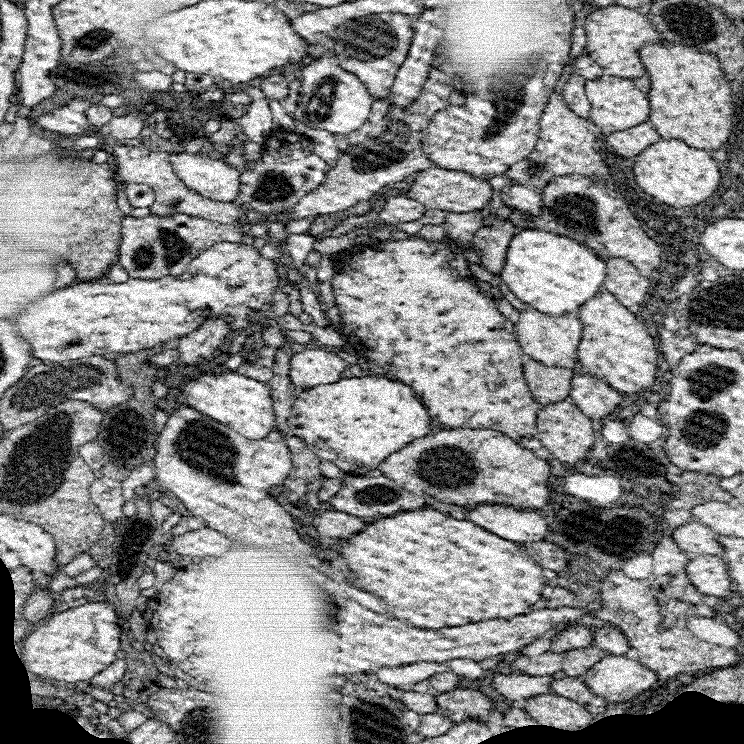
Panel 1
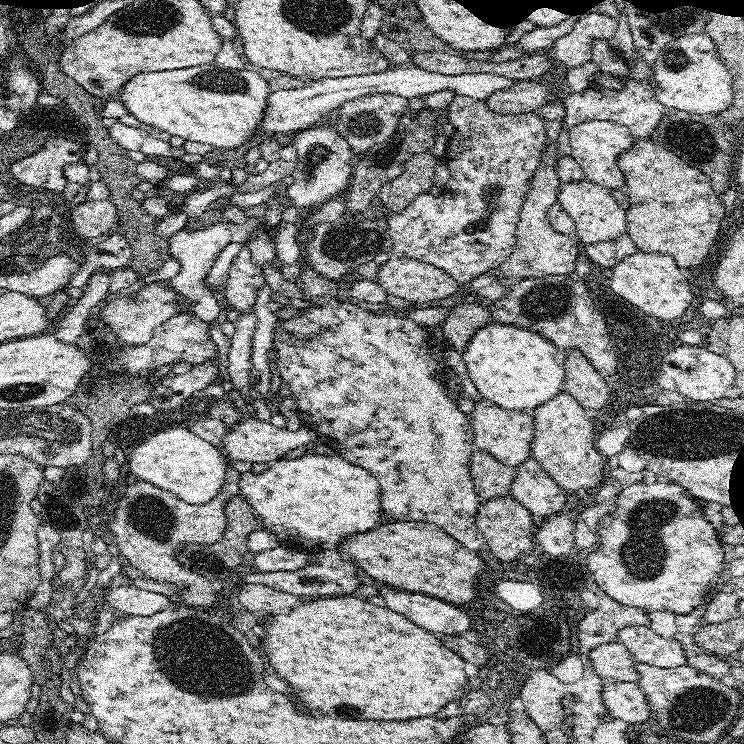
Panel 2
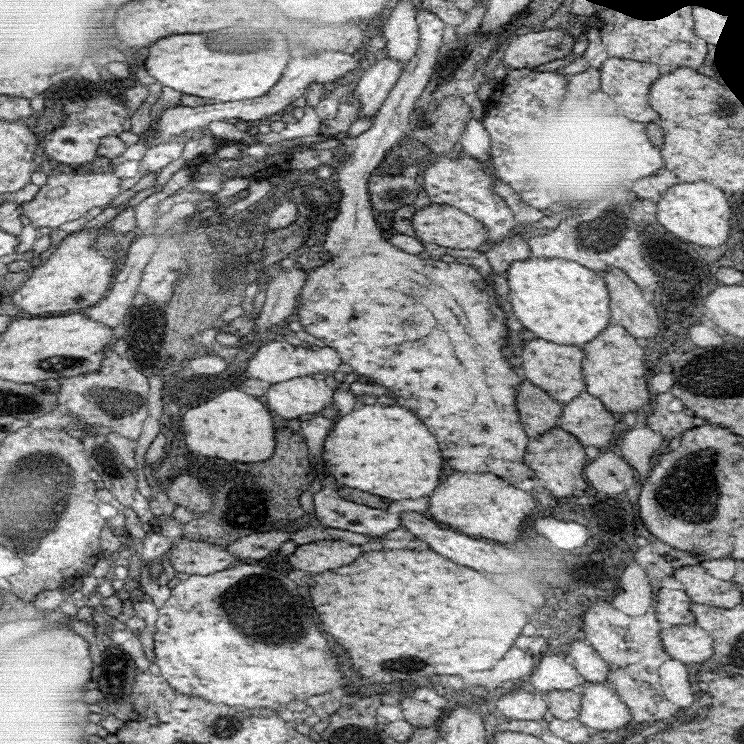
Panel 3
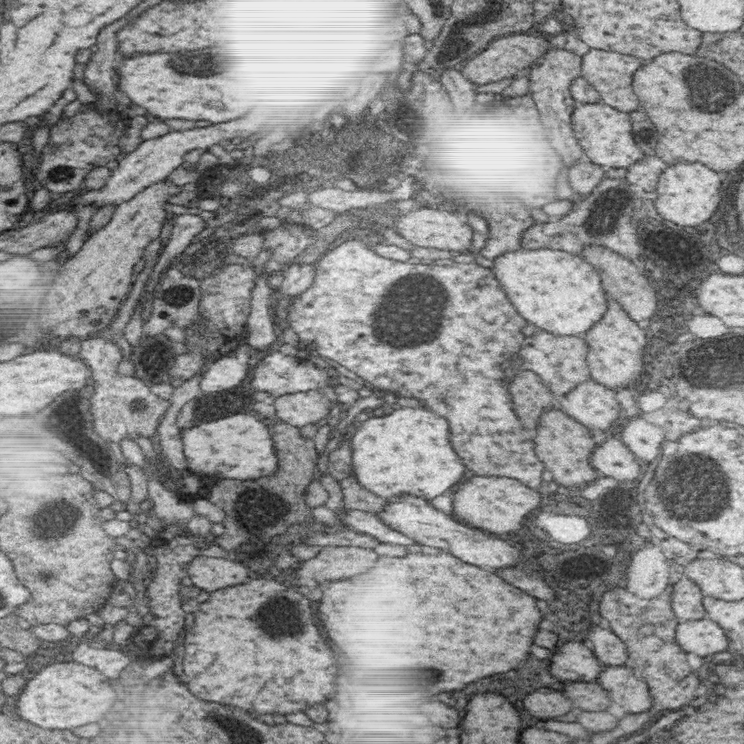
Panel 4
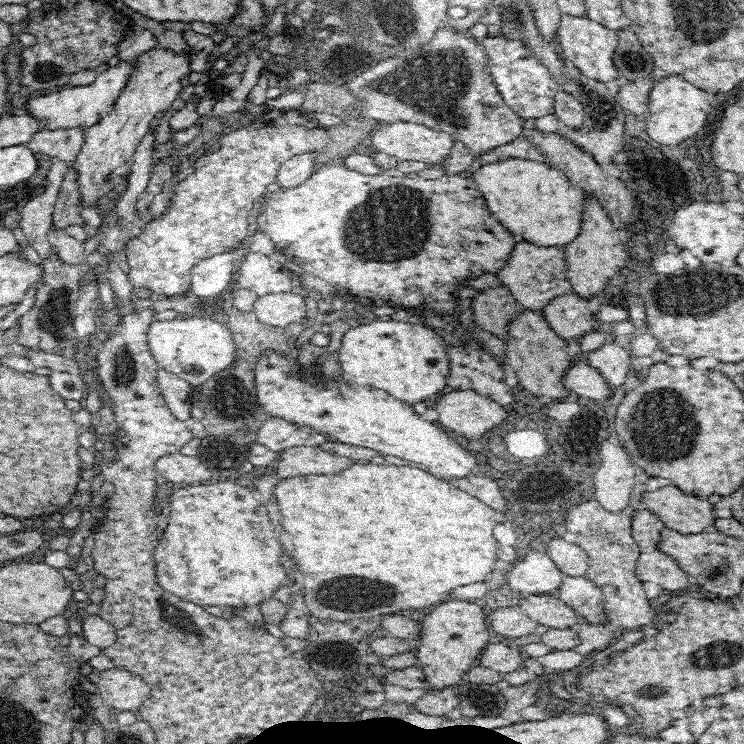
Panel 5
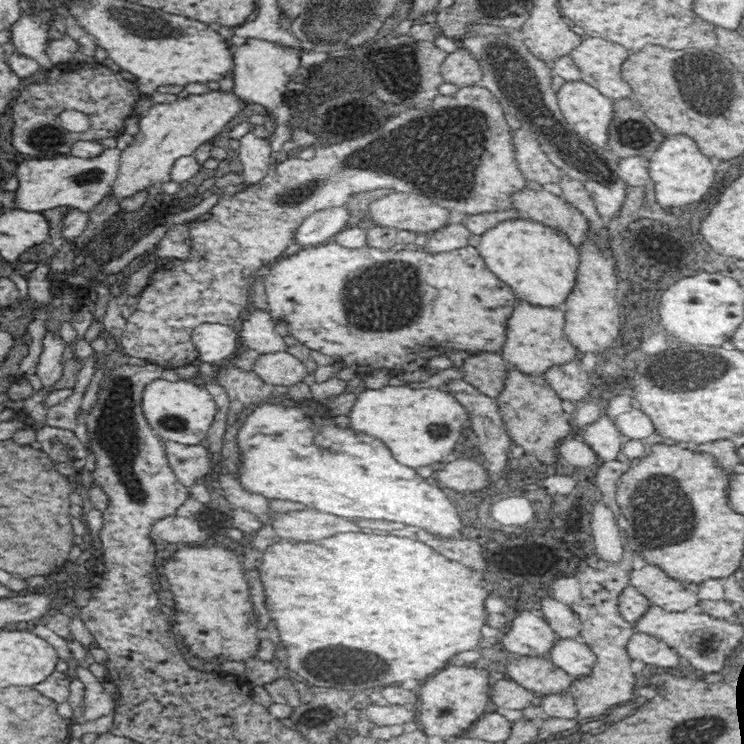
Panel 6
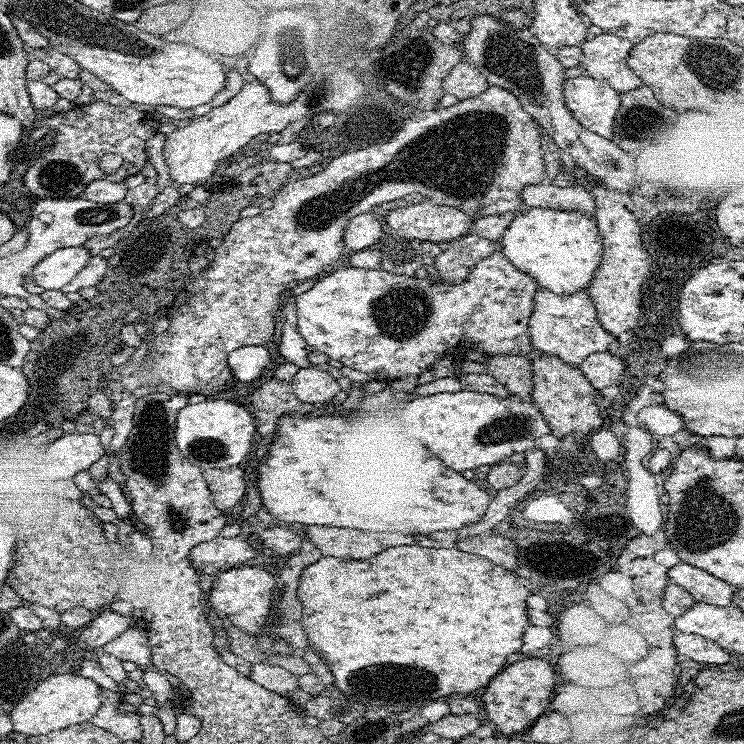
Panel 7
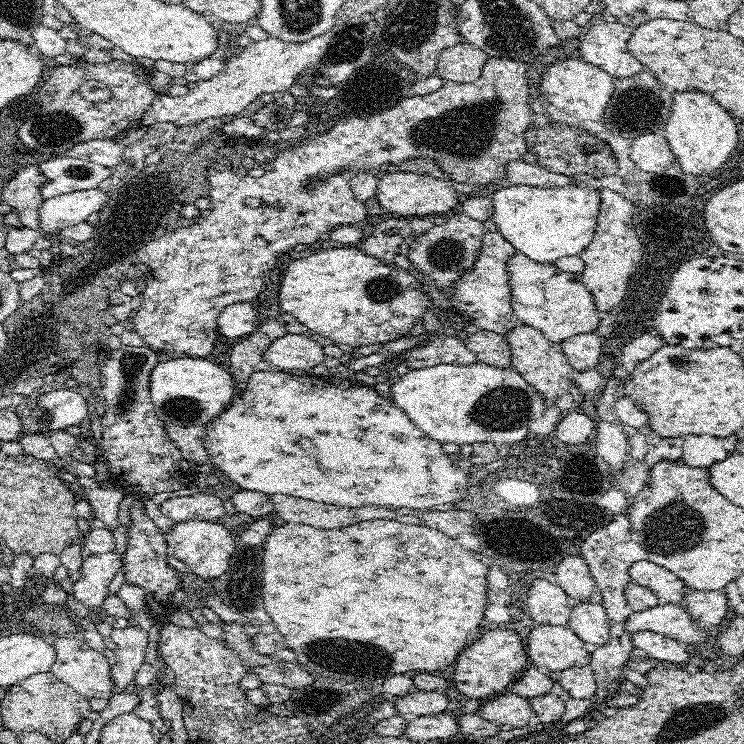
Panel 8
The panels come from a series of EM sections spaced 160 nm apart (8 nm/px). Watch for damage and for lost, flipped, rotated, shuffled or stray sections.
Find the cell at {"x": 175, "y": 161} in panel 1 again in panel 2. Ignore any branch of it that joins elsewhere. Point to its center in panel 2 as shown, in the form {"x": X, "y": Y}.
{"x": 197, "y": 251}

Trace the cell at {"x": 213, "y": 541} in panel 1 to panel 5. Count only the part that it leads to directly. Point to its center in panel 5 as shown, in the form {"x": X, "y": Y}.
{"x": 183, "y": 470}

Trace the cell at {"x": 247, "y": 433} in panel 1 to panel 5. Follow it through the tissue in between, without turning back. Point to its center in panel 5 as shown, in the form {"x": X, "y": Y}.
{"x": 196, "y": 350}

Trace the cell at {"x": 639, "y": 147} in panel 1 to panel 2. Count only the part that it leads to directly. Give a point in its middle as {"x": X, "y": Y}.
{"x": 608, "y": 254}

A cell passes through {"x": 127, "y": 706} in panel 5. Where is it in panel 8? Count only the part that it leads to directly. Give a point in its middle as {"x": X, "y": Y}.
{"x": 127, "y": 740}

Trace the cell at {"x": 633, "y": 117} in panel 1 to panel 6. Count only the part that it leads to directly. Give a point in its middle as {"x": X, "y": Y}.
{"x": 589, "y": 112}

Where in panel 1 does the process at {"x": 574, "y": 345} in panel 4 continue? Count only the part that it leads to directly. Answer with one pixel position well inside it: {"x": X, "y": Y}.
{"x": 553, "y": 340}

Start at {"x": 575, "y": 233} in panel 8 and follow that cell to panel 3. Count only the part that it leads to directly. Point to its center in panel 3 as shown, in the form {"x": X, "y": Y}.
{"x": 562, "y": 301}

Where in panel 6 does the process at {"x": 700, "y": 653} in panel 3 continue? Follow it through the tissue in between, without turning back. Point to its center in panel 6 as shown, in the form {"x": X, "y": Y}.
{"x": 653, "y": 651}

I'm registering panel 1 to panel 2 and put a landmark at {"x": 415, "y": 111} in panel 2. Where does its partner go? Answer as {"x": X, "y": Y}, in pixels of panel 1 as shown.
{"x": 421, "y": 16}

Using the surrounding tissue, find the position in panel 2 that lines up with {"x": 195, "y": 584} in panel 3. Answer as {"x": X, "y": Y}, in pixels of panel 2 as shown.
{"x": 133, "y": 616}

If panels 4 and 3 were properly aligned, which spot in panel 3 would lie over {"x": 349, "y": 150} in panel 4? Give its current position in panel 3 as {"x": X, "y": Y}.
{"x": 359, "y": 135}

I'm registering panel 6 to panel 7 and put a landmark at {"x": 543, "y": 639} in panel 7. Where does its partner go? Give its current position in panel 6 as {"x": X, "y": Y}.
{"x": 490, "y": 631}

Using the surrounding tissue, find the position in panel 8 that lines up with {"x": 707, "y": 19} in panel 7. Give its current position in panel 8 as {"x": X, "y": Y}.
{"x": 714, "y": 20}

